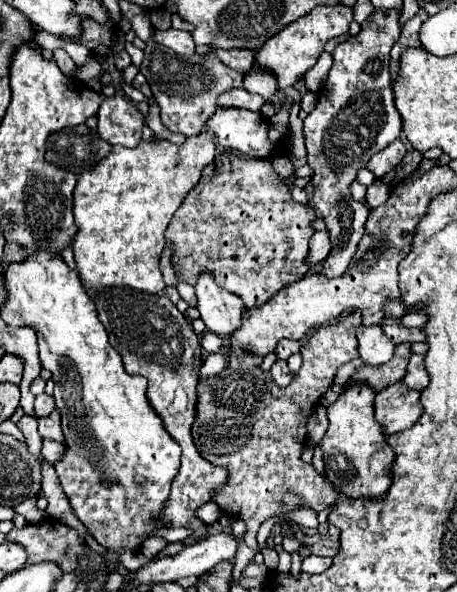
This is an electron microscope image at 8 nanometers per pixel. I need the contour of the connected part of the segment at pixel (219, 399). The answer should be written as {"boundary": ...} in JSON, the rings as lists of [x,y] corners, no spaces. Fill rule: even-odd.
{"boundary":[[[350,313],[346,317],[338,317],[338,321],[318,327],[302,343],[300,355],[302,355],[304,363],[286,389],[280,389],[272,381],[270,373],[262,371],[260,367],[252,367],[248,371],[224,369],[222,373],[218,373],[212,379],[198,381],[198,403],[196,403],[196,421],[192,425],[192,439],[204,459],[228,469],[228,473],[230,473],[228,483],[222,491],[216,493],[214,501],[220,505],[220,509],[226,515],[244,521],[246,543],[248,543],[248,539],[252,543],[252,539],[256,539],[260,525],[266,519],[274,517],[274,513],[278,513],[278,501],[282,501],[282,497],[286,493],[298,493],[298,497],[304,497],[302,507],[314,509],[316,513],[320,513],[326,505],[330,505],[338,499],[338,493],[334,491],[330,481],[324,475],[320,475],[312,467],[312,463],[304,463],[300,459],[300,455],[302,455],[302,449],[306,443],[306,421],[314,413],[314,407],[320,403],[322,395],[332,385],[338,367],[358,357],[356,329],[360,325],[362,325],[362,313]]]}

